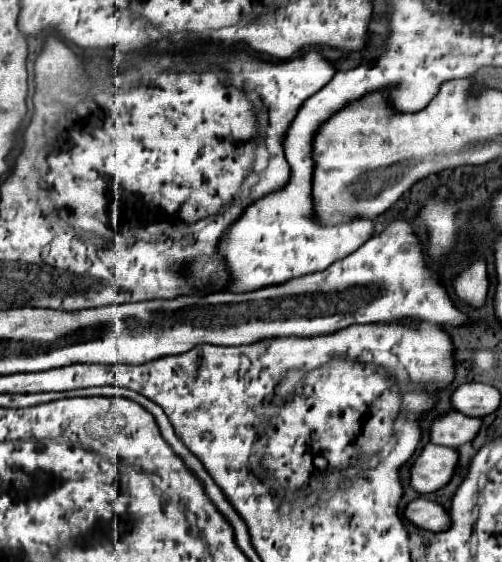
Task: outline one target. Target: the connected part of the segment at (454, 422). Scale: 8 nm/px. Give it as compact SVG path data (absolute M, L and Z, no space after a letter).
M452 411L432 423L430 429L430 441L436 445L446 447L460 447L464 443L470 443L482 427L482 419L468 417L460 411Z

